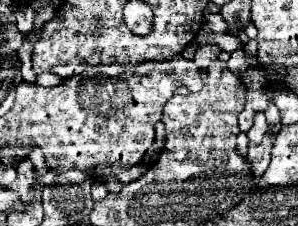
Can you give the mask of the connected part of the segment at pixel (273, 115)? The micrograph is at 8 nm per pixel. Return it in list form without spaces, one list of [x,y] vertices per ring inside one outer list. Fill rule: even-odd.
[[[270,100],[269,107],[264,113],[265,113],[267,122],[271,126],[269,133],[272,135],[272,141],[274,142],[276,135],[280,131],[280,128],[279,128],[279,125],[281,122],[280,112],[277,109],[277,107],[274,105],[274,103]]]

